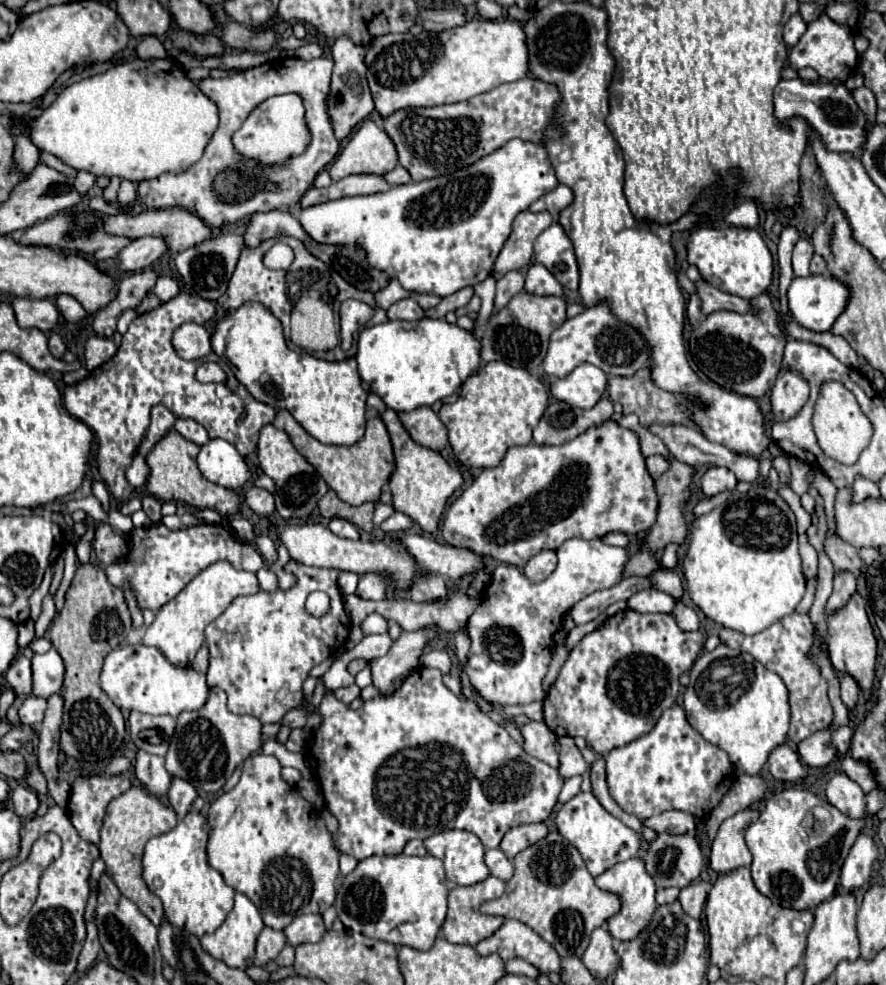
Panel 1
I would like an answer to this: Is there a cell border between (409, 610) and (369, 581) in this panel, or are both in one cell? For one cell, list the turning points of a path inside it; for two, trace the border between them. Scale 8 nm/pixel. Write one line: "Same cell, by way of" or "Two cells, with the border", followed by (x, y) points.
Two cells, with the border (356, 594), (358, 597), (361, 597), (362, 599), (372, 601), (387, 600), (389, 596)

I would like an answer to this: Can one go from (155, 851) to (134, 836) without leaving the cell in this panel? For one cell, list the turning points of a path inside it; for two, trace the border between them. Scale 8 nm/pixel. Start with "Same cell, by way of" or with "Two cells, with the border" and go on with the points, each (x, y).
Two cells, with the border (165, 918), (162, 900), (155, 893), (152, 893), (148, 884), (144, 881), (142, 859), (146, 843), (152, 837), (174, 829), (179, 820)

